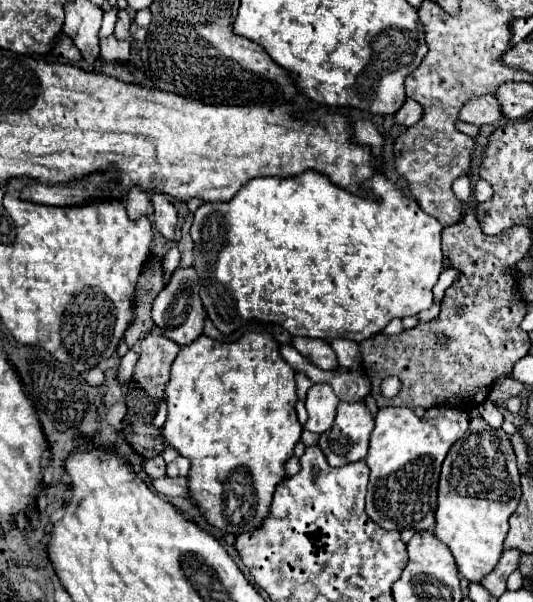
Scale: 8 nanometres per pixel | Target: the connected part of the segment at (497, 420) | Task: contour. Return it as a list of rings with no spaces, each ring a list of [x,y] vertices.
[[[486,400],[486,402],[482,402],[480,406],[478,406],[478,410],[480,410],[480,414],[482,414],[482,418],[492,426],[492,428],[500,428],[500,424],[504,422],[504,416],[502,416],[502,412],[498,410],[498,406],[494,406],[490,400]]]

